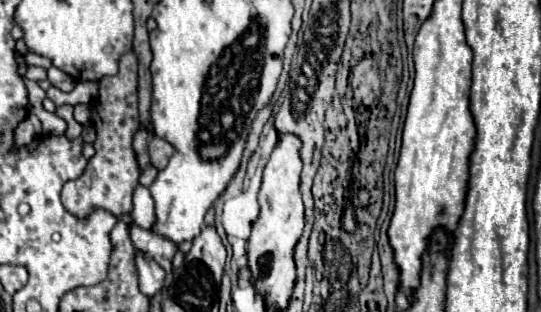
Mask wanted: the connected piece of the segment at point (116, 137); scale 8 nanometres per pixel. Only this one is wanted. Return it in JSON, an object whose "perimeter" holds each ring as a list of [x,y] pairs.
{"perimeter":[[[134,51],[120,57],[120,71],[114,77],[100,79],[100,93],[94,105],[94,127],[96,127],[96,155],[88,161],[88,167],[82,177],[68,181],[62,189],[64,207],[76,215],[86,217],[92,209],[106,209],[112,215],[130,215],[132,213],[132,191],[138,185],[140,169],[136,155],[132,151],[132,137],[138,129],[138,61]]]}

